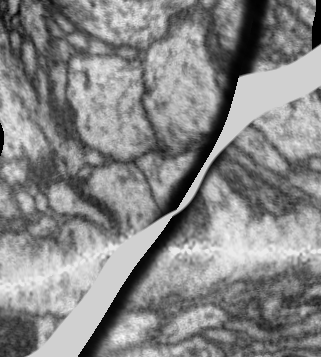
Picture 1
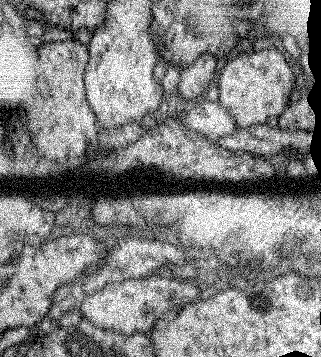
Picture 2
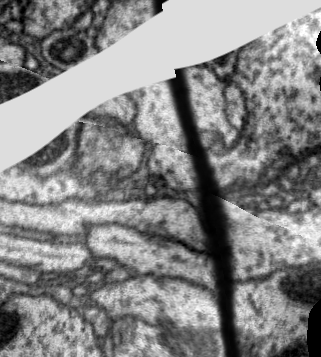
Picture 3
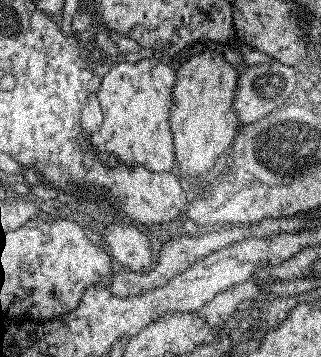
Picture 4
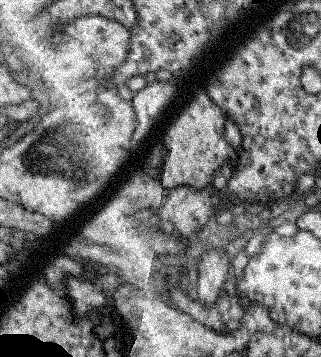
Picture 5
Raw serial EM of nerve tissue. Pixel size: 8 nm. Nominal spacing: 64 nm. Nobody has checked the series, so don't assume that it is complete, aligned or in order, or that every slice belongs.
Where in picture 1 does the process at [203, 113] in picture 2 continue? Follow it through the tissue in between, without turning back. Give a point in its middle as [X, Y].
[258, 147]

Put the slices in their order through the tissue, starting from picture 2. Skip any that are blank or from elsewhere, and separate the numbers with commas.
2, 1, 3, 4, 5

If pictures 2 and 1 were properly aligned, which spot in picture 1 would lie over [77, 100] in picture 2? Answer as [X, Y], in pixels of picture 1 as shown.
[129, 99]

